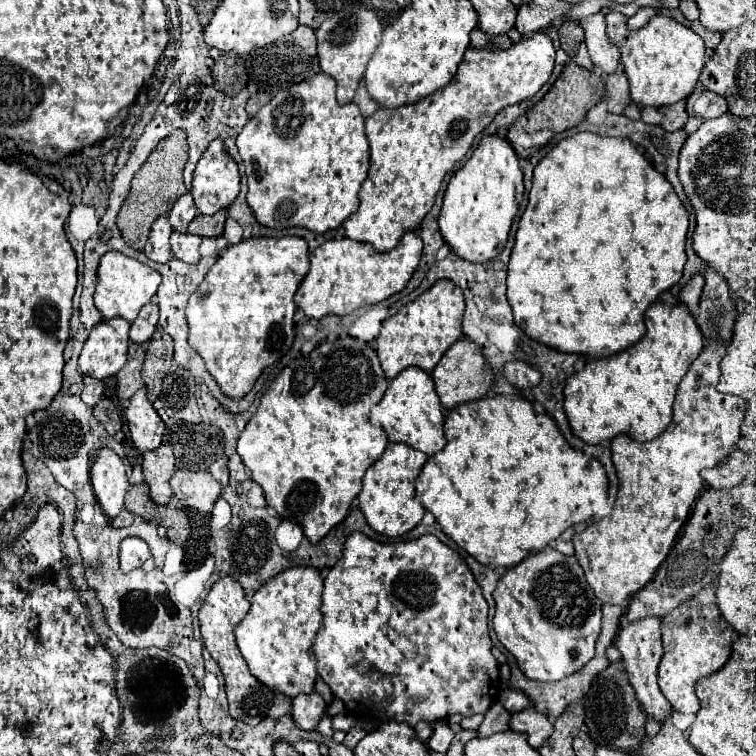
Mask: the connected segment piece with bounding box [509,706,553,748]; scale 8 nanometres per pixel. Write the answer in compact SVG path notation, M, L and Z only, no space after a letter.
M533 706L511 714L509 718L509 728L515 732L523 732L529 736L529 744L533 748L539 748L551 734L553 734L553 724L549 718L541 712L537 712Z

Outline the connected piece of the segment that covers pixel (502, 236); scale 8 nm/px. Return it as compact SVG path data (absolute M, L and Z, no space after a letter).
M485 136L465 166L447 184L439 214L439 232L459 258L483 264L499 256L517 214L517 188L523 184L519 158L505 138Z

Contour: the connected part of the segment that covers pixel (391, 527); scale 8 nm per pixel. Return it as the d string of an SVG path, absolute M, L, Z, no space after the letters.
M389 444L383 456L365 472L363 490L359 492L359 510L375 532L395 538L407 534L421 522L425 508L415 494L415 478L419 476L425 460L427 454L421 454L411 446Z

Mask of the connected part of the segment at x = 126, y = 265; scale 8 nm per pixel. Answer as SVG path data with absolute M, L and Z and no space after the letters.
M107 252L101 262L99 262L99 270L97 270L97 288L95 288L95 306L101 312L103 318L115 318L121 316L129 322L133 322L141 310L141 306L145 306L153 294L157 292L157 286L161 282L161 276L151 270L149 266L137 262L135 258L129 258L121 252Z

